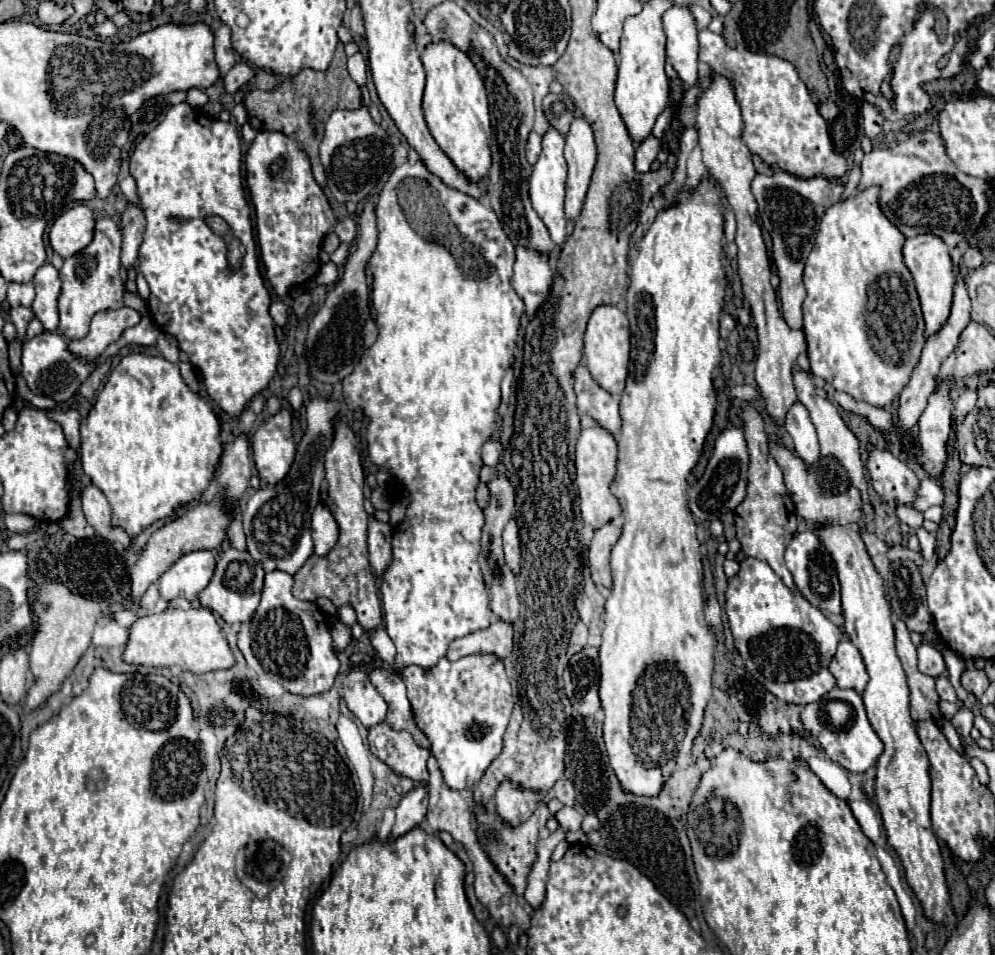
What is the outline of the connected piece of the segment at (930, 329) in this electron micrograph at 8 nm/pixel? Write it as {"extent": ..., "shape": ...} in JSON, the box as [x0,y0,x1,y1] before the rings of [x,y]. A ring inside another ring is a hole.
{"extent":[902,233,954,337],"shape":[[[926,233],[926,235],[906,239],[904,247],[902,247],[902,255],[904,255],[904,263],[910,269],[914,283],[916,283],[916,291],[918,291],[924,321],[926,321],[926,337],[934,335],[948,319],[950,305],[952,305],[954,273],[952,273],[952,261],[950,261],[950,247],[938,235]]]}

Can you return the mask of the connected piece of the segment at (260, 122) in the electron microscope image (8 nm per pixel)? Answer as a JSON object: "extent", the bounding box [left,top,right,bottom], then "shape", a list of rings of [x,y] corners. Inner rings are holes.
{"extent":[244,43,362,187],"shape":[[[338,43],[334,59],[328,69],[314,71],[314,69],[302,69],[302,73],[282,79],[280,87],[274,91],[250,91],[244,97],[244,107],[248,111],[248,123],[256,131],[282,131],[282,127],[294,127],[302,129],[302,145],[312,161],[312,173],[320,187],[326,185],[326,175],[322,169],[322,163],[318,159],[318,145],[324,135],[324,125],[334,109],[358,109],[362,105],[360,87],[352,81],[346,69],[346,55],[344,55],[344,43]]]}

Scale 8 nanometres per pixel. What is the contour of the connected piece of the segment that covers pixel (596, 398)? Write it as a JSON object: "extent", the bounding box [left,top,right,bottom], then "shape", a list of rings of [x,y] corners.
{"extent":[574,363,620,435],"shape":[[[584,363],[578,367],[578,371],[574,371],[574,391],[578,411],[590,415],[608,433],[616,435],[620,429],[618,401],[592,379]]]}

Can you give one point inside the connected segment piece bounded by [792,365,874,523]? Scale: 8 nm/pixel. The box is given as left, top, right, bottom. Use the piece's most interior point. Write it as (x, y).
(835, 438)

